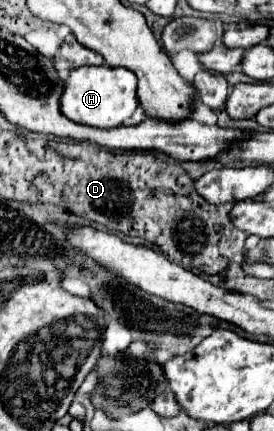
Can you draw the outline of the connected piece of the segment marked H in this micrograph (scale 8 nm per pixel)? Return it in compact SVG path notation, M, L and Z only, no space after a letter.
M106 64L82 66L76 70L70 70L64 82L60 112L68 116L72 122L88 124L96 128L116 128L126 118L130 118L136 108L138 108L136 76L126 68L110 68Z

